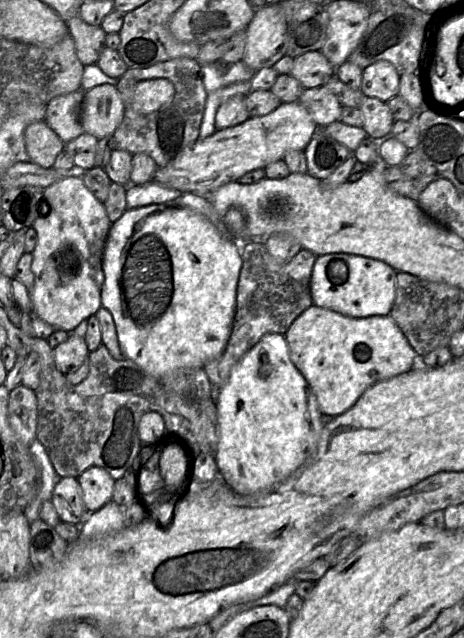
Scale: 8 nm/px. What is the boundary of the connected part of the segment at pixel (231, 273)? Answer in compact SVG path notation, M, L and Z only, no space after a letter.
M170 201L165 204L127 209L121 218L112 224L109 231L103 255L105 279L101 289L101 304L113 317L120 346L126 358L134 361L147 374L154 377L162 377L180 368L203 368L208 361L218 358L225 350L232 331L242 263L240 246L233 239L223 237L204 215L190 208Z

